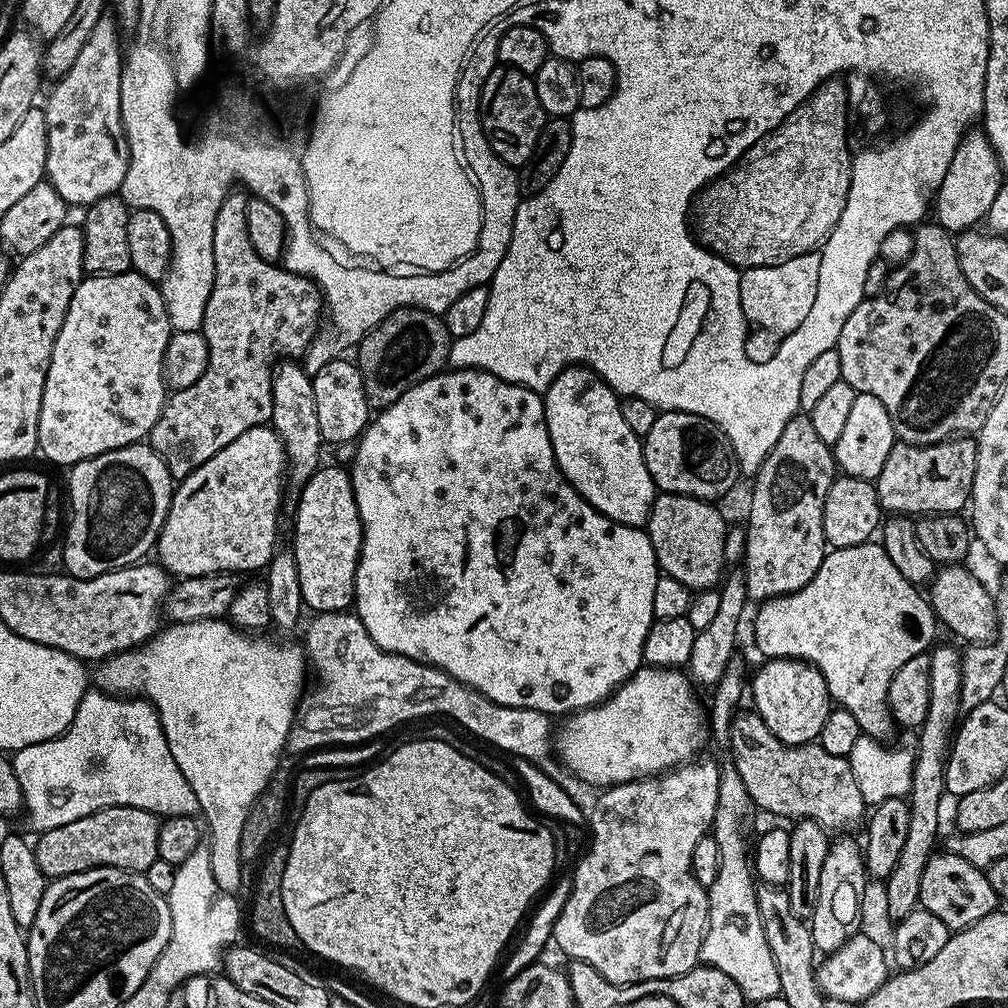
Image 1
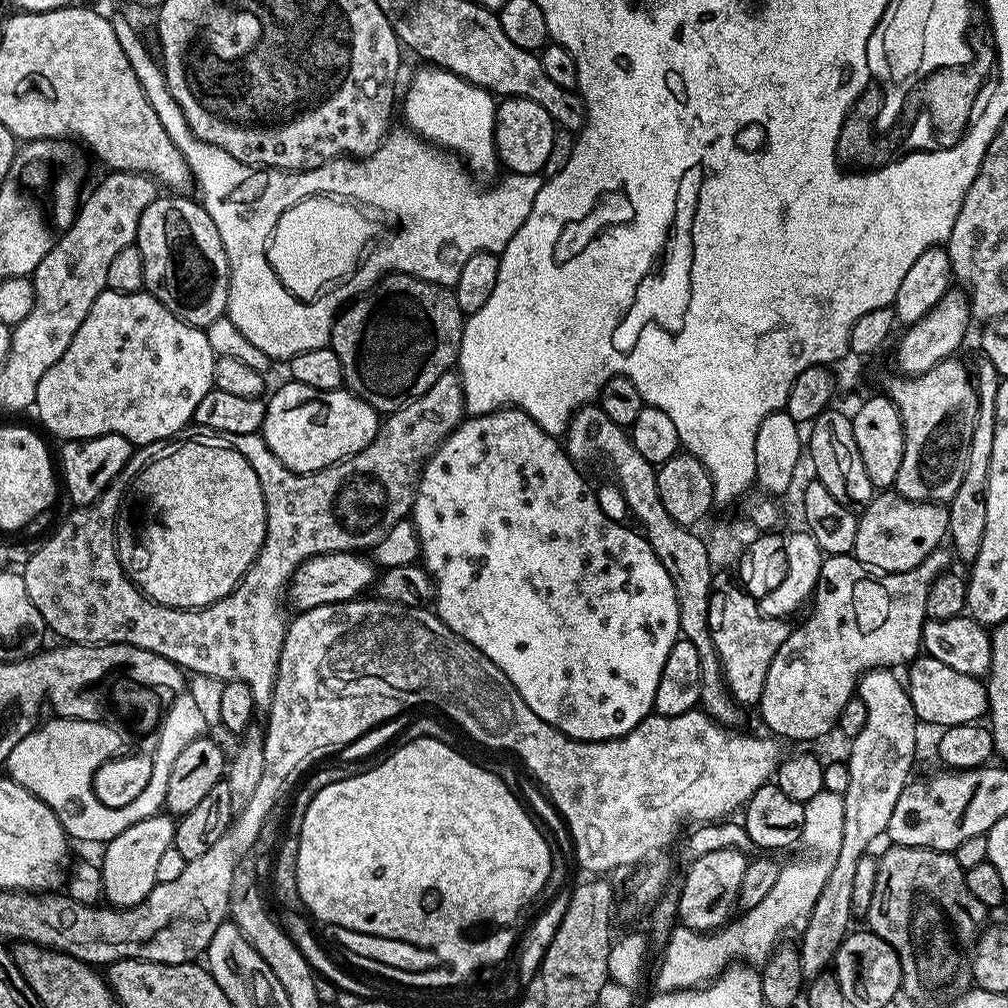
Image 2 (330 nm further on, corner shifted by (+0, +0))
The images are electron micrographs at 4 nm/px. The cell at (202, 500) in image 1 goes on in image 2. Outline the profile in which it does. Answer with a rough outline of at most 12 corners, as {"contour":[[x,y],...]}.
{"contour":[[289,379],[264,405],[291,472],[356,456],[382,416],[344,388]]}

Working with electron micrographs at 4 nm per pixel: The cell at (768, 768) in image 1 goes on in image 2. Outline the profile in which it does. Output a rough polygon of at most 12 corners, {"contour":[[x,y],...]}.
{"contour":[[888,846],[867,927],[903,995],[946,987],[978,939],[953,853]]}

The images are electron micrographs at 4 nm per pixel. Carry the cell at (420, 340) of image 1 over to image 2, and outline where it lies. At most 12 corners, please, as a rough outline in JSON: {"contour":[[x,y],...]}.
{"contour":[[380,277],[332,323],[347,391],[381,414],[459,361],[451,287]]}

